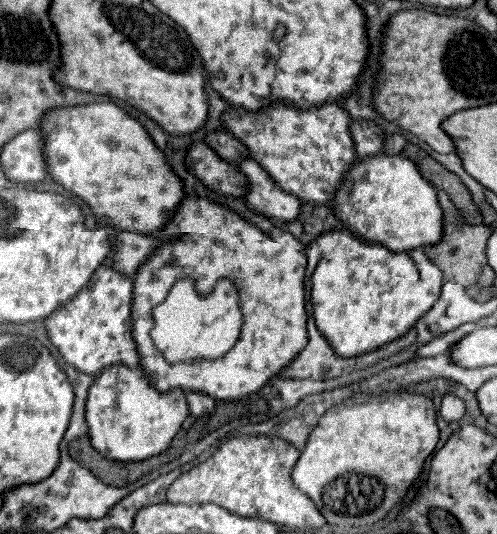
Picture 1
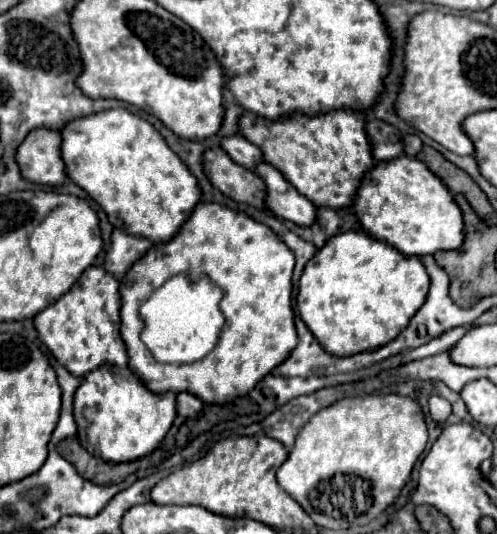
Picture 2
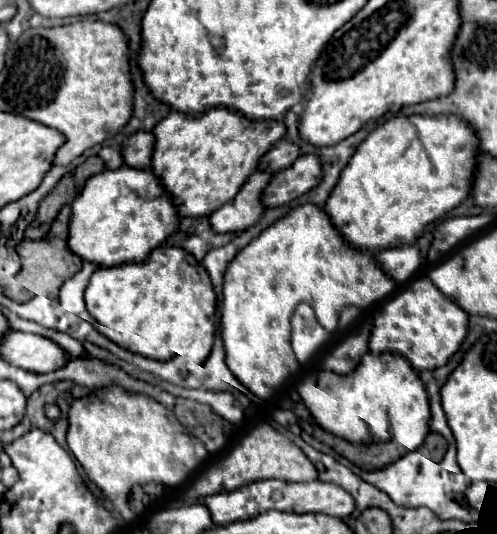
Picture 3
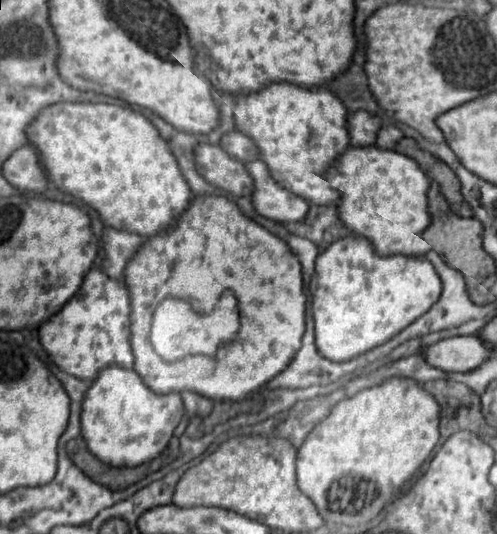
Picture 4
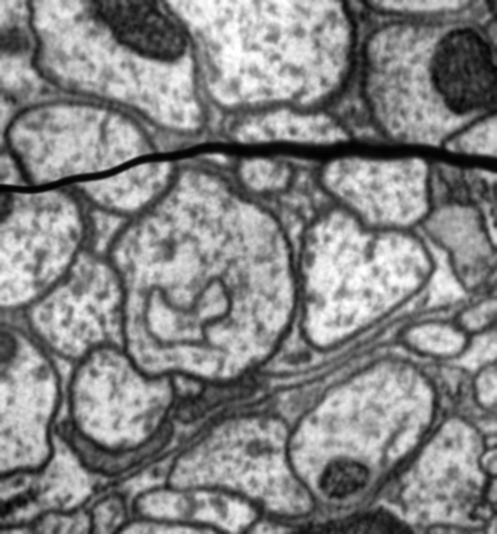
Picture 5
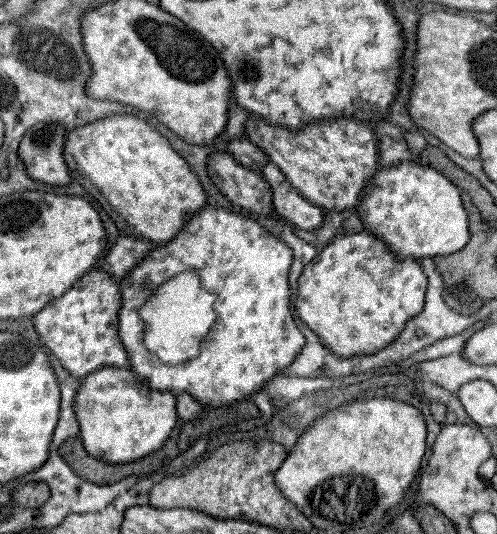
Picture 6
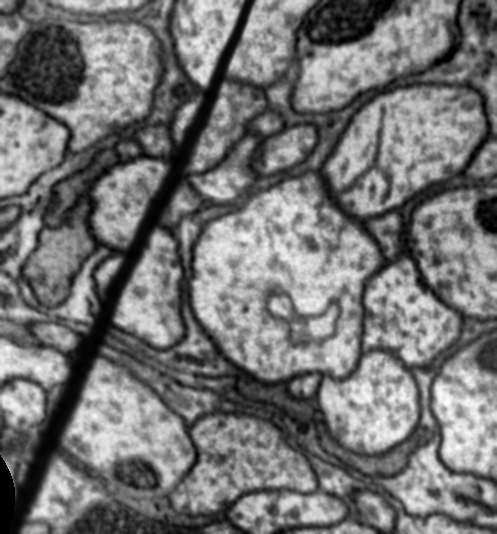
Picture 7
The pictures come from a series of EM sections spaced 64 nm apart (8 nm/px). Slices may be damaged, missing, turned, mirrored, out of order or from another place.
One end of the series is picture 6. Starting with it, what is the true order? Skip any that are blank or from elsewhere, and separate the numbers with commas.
6, 2, 1, 3, 4, 5, 7

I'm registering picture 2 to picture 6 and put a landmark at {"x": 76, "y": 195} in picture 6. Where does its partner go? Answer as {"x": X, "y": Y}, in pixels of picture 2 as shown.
{"x": 76, "y": 195}

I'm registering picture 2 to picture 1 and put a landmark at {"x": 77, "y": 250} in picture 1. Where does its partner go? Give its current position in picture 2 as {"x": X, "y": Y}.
{"x": 66, "y": 249}

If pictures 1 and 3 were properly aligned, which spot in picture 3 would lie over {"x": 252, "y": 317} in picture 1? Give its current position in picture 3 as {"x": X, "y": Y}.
{"x": 283, "y": 342}

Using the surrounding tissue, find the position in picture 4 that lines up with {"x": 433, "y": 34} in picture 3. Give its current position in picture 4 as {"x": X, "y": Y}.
{"x": 86, "y": 30}

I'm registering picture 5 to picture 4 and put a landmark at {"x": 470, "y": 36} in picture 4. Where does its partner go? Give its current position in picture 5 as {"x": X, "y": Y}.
{"x": 478, "y": 51}

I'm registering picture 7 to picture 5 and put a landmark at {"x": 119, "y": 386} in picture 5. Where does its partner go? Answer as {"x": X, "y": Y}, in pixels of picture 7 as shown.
{"x": 370, "y": 392}

